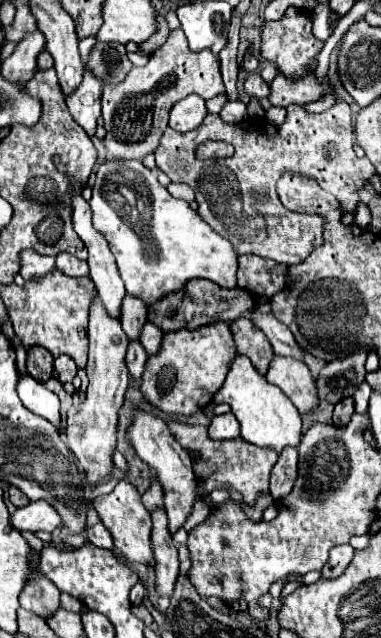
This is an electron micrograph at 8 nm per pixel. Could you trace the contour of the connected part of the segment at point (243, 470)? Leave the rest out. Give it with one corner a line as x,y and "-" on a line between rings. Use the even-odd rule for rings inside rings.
169,421
169,431
173,437
187,449
197,453
197,461
193,461
193,471
197,475
199,487
211,493
219,485
231,485
235,487
245,503
253,505
257,493
267,493
269,491
269,471
277,463
279,455
273,455
273,451
265,451
263,447
253,447
251,443
245,443
241,439
231,439
231,441
211,441
207,439
207,429
205,427
191,427
183,425
179,421

